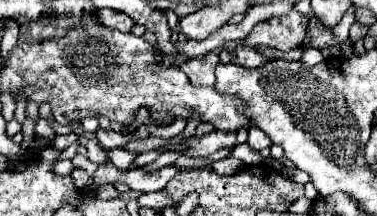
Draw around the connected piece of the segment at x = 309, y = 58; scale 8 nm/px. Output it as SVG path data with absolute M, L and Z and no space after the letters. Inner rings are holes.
M303 48L303 54L301 54L301 62L305 62L307 66L315 66L319 62L323 62L325 56L321 50L315 50L315 48Z

